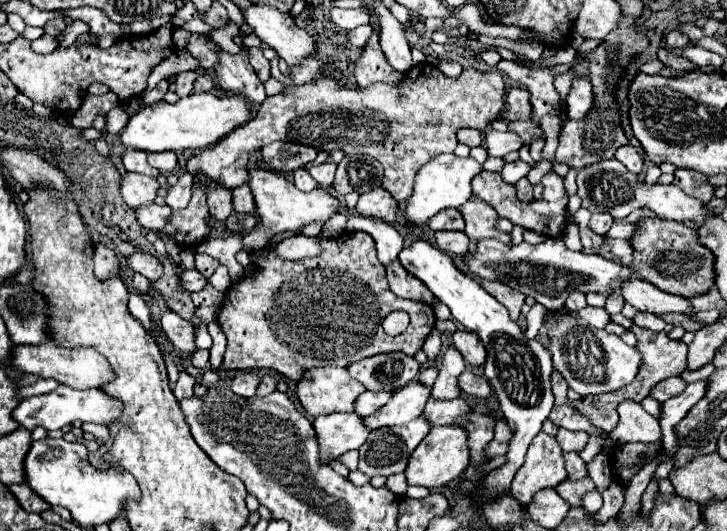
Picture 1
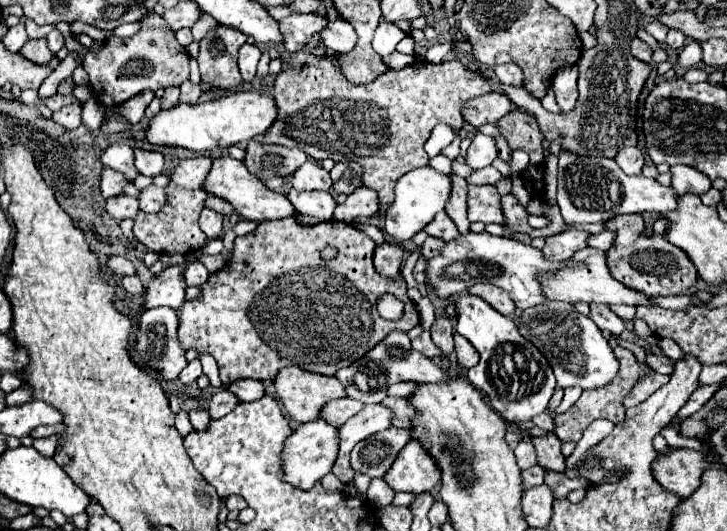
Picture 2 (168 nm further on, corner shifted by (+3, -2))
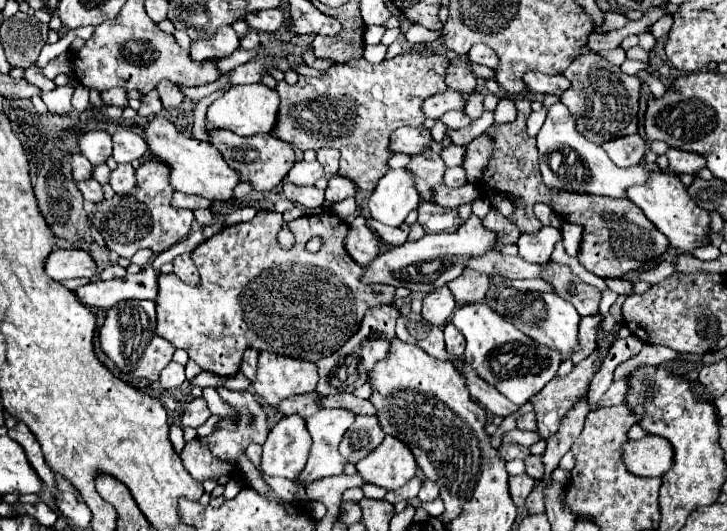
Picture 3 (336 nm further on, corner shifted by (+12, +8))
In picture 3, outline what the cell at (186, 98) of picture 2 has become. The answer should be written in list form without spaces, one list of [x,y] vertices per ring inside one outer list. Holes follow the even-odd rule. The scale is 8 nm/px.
[[[160,81],[160,85],[156,87],[158,93],[160,93],[160,99],[162,99],[162,105],[168,109],[168,107],[178,107],[184,99],[184,93],[180,91],[178,85],[174,85],[172,81]]]

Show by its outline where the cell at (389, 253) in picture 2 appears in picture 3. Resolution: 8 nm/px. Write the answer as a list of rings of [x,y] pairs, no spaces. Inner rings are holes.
[[[358,215],[350,223],[350,233],[346,237],[346,251],[350,257],[360,265],[368,265],[368,261],[374,261],[380,255],[380,247],[380,237],[366,227],[366,217]]]

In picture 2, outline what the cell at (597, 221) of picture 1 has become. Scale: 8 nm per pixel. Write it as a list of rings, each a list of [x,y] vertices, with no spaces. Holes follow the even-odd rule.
[[[569,229],[563,231],[559,235],[547,237],[545,245],[541,249],[541,253],[545,255],[545,259],[549,261],[565,261],[569,259],[575,251],[585,247],[585,239],[589,237],[589,233],[585,231],[577,231],[577,229]]]

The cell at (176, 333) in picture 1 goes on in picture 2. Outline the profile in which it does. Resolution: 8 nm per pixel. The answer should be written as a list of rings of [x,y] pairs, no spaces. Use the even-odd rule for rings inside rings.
[[[169,307],[149,309],[149,311],[141,313],[135,343],[139,347],[137,353],[141,353],[141,363],[145,367],[157,371],[165,381],[175,381],[177,375],[181,373],[181,369],[187,365],[185,351],[177,343],[177,313]]]

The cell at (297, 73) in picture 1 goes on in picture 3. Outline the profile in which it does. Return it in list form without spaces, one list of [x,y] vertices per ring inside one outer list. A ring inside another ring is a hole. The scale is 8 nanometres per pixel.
[[[266,9],[266,11],[258,11],[258,13],[250,13],[244,17],[244,21],[258,31],[266,31],[266,33],[274,33],[280,27],[286,25],[286,13],[280,9]]]

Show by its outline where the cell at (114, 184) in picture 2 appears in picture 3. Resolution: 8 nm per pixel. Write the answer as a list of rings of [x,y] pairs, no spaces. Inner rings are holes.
[[[80,153],[72,155],[72,175],[76,181],[84,181],[86,177],[92,177],[92,171],[94,171],[94,167],[90,165],[90,161],[84,155],[80,155]]]

